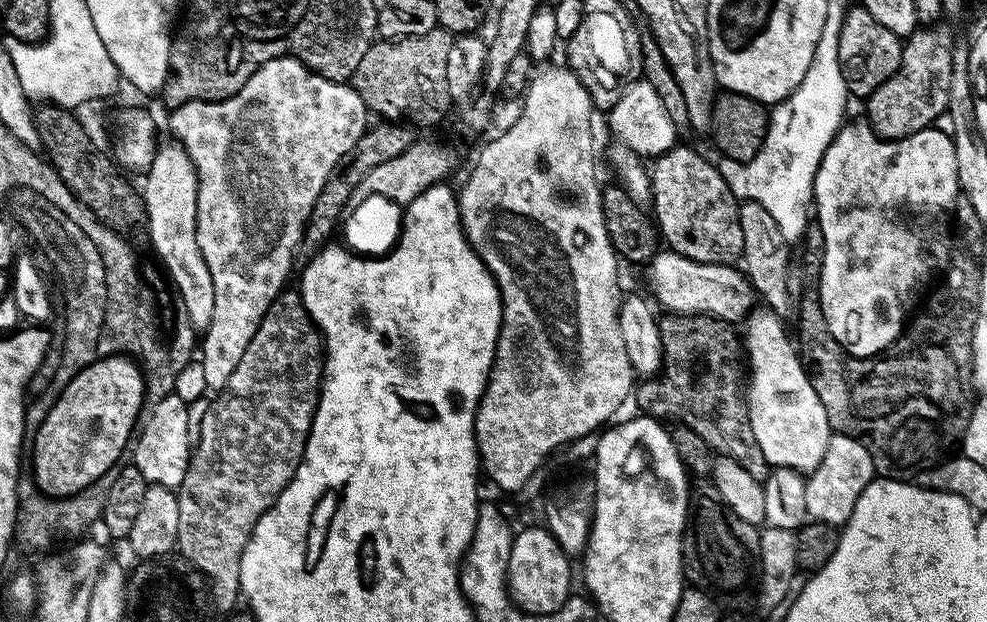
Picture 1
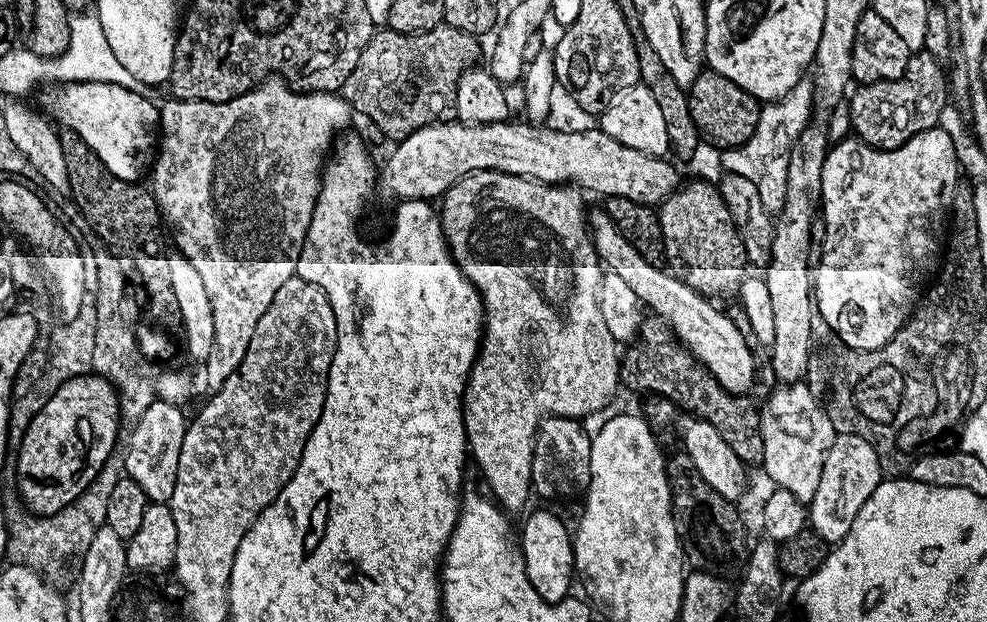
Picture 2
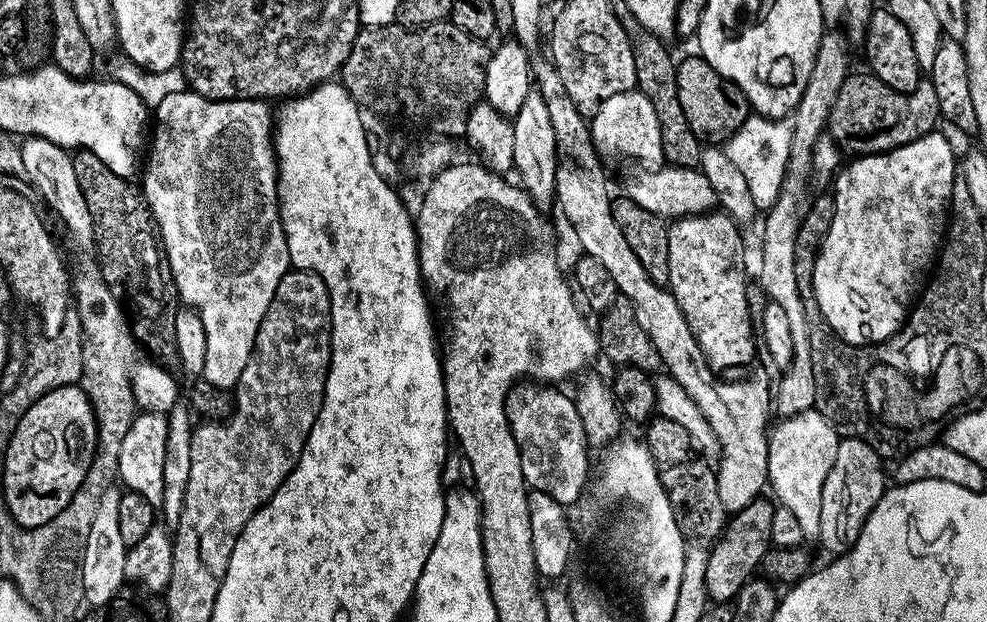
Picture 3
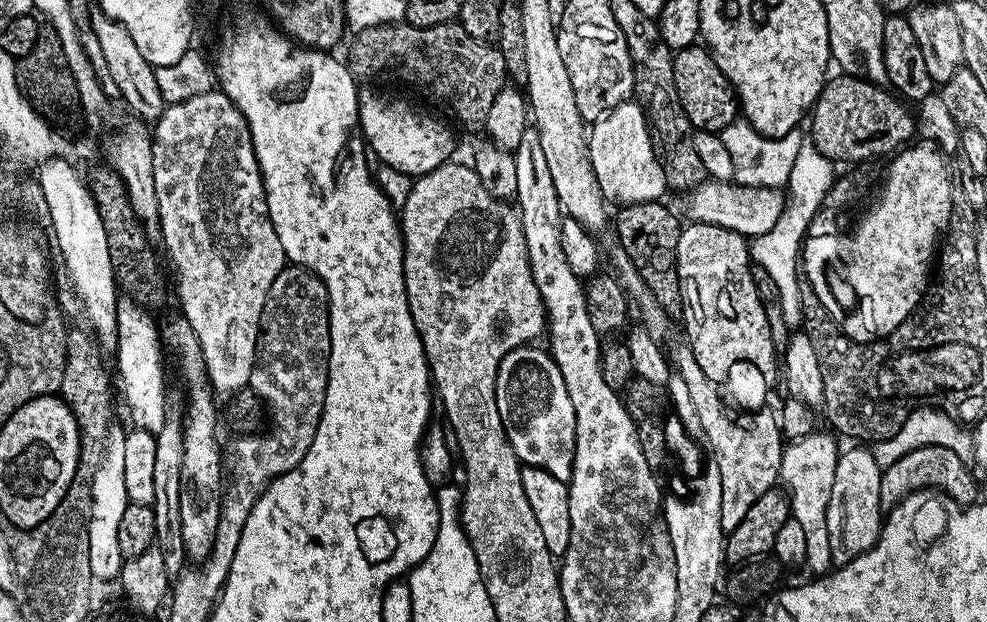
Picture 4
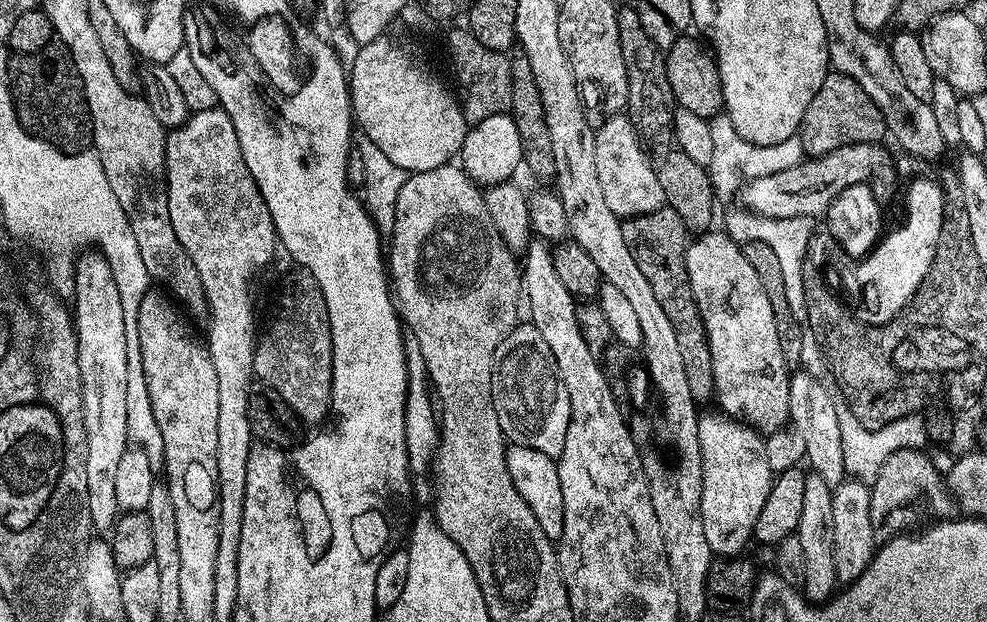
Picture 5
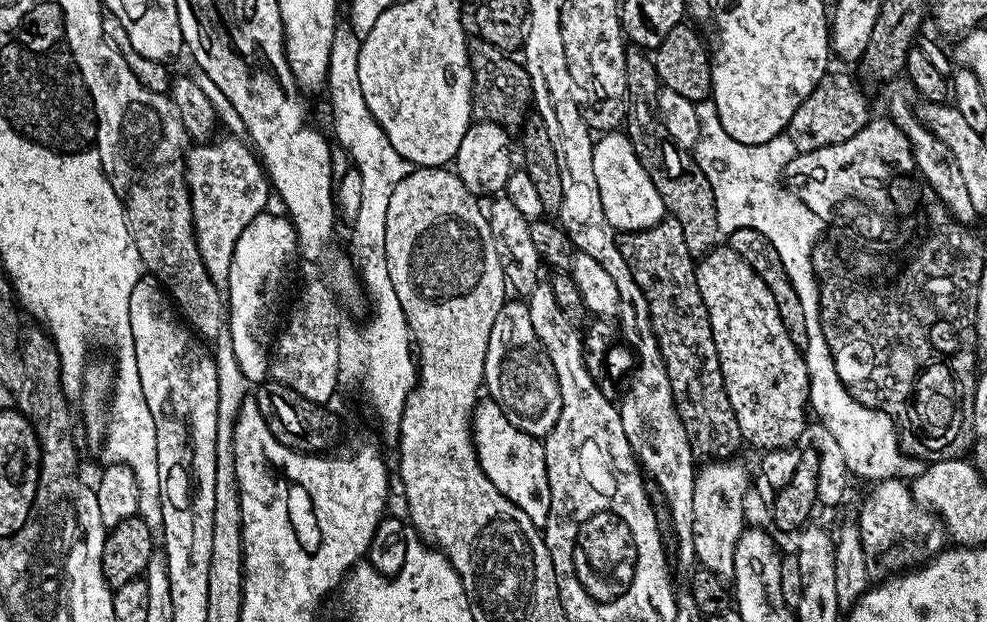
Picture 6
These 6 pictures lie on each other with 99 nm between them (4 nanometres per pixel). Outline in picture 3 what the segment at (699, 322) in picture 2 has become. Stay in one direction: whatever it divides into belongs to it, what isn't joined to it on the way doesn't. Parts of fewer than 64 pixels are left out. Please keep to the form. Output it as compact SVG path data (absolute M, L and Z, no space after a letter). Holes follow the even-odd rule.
M533 59L531 66L535 91L542 94L546 108L550 110L550 122L554 122L557 149L572 159L559 161L555 203L558 208L560 204L577 242L584 247L583 255L598 258L598 262L606 266L610 278L614 278L617 293L632 303L650 342L654 342L654 350L659 354L667 375L673 376L678 386L682 386L682 390L694 398L698 410L702 410L714 434L718 434L720 469L717 467L714 472L718 482L718 498L722 498L725 512L738 513L758 499L763 493L760 491L763 488L765 491L768 484L768 411L771 413L774 408L770 384L768 388L764 380L719 380L716 377L719 375L708 365L708 359L698 346L671 291L665 285L654 283L650 274L642 270L638 254L630 250L618 222L614 222L613 197L608 196L608 184L598 171L588 166L587 156L581 154L590 140L589 121L574 106L570 94L566 94L566 86L562 86L562 78L551 59Z

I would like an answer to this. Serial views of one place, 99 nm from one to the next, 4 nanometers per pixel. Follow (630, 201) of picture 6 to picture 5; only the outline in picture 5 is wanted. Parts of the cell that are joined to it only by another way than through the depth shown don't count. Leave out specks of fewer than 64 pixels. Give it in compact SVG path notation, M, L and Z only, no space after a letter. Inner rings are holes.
M617 114L607 117L601 124L604 125L596 128L596 165L606 206L621 218L641 216L665 207L662 185L654 174L651 159L642 147L632 121L627 115Z

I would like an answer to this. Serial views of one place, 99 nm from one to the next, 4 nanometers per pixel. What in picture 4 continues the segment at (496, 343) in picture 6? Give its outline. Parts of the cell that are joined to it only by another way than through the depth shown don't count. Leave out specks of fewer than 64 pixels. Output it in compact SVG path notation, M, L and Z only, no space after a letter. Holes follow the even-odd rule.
M521 344L502 358L496 371L496 405L506 438L521 465L541 468L566 482L572 476L576 445L574 402L570 402L551 351L536 347L540 346Z

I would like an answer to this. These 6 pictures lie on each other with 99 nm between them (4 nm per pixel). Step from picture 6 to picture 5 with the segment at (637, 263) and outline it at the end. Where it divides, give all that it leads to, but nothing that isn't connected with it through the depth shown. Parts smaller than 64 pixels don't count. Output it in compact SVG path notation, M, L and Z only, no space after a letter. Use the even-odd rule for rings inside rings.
M667 206L641 216L630 216L622 223L622 238L626 238L626 246L630 246L634 262L638 262L638 270L646 274L646 282L650 282L650 290L654 290L654 298L658 298L662 310L666 310L666 318L670 318L670 326L674 326L674 334L678 337L678 351L682 354L682 366L686 368L686 382L690 386L690 394L698 402L708 399L711 401L716 390L712 359L704 320L700 317L686 274L684 253L688 251L690 234L682 218L678 218L676 211Z

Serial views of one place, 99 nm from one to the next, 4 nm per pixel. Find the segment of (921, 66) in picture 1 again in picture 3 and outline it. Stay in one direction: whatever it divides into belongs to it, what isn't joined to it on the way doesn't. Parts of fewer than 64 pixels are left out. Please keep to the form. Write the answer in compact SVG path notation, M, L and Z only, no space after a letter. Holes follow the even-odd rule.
M861 70L861 72L853 71L846 78L846 82L842 82L842 90L838 90L838 98L830 110L826 130L836 139L837 146L845 153L871 156L878 152L888 152L892 148L901 148L904 144L922 138L937 127L940 119L938 94L934 94L932 83L921 82L913 92L899 92L886 86L886 82L882 82L877 76Z

